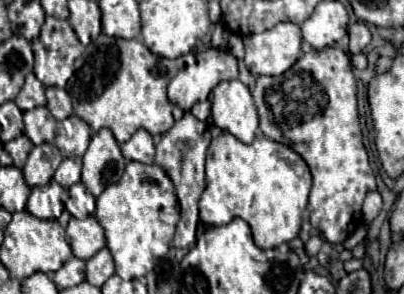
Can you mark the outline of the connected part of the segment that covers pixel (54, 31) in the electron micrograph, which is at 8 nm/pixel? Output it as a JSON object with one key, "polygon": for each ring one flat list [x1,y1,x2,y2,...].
{"polygon":[[47,16,40,35,32,41,34,75,45,87,64,88,74,75,74,62,84,51,68,20]]}

